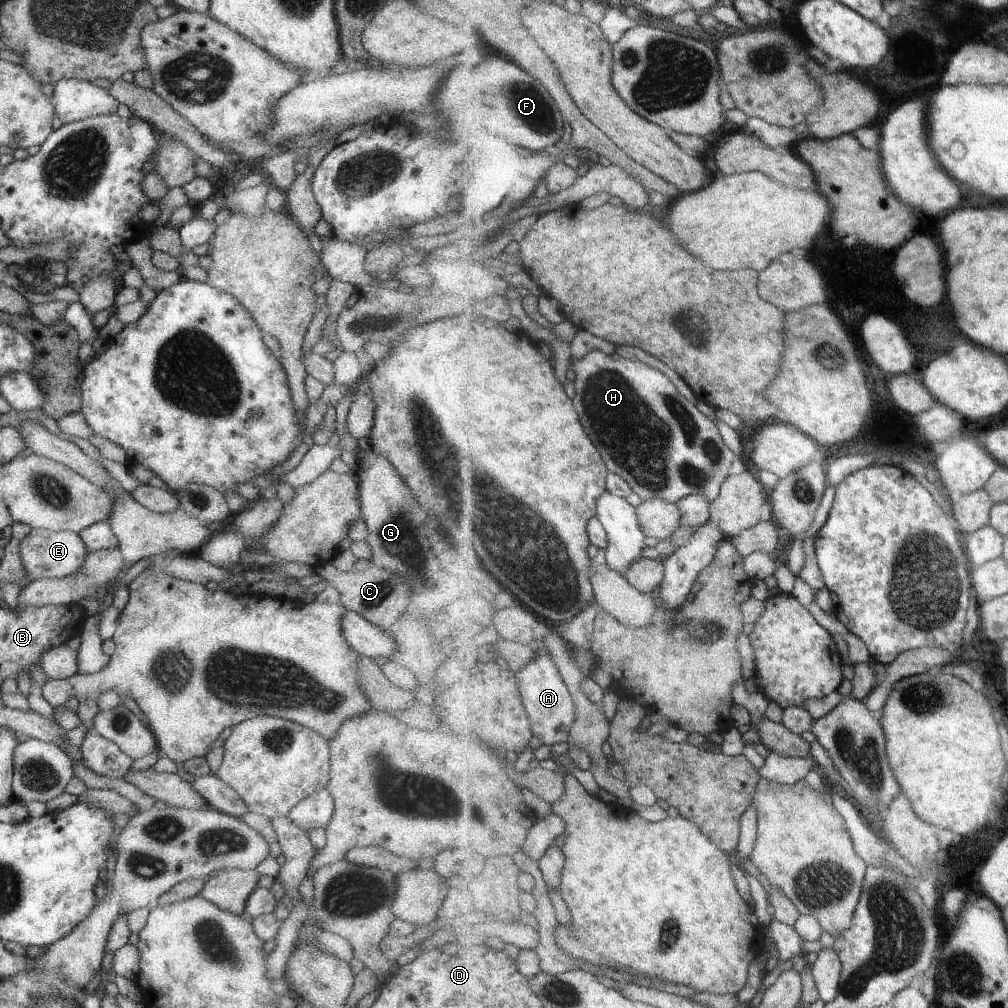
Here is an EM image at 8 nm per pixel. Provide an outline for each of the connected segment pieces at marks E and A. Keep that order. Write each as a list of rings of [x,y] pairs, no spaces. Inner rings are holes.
[[[31,529],[19,543],[19,554],[24,572],[31,581],[37,579],[61,578],[81,571],[87,550],[78,533]]]
[[[540,633],[537,638],[537,646],[534,648],[534,657],[529,661],[529,666],[525,665],[517,674],[517,686],[525,698],[525,706],[529,710],[529,718],[533,722],[533,734],[540,739],[542,744],[548,747],[559,742],[568,743],[572,726],[576,722],[576,702],[569,690],[568,683],[561,676],[554,654],[546,645],[545,636]]]

